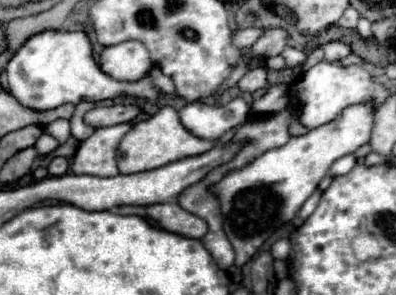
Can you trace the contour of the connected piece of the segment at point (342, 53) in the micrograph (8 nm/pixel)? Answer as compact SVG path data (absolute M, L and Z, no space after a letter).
M330 41L322 49L324 49L324 55L326 55L326 61L340 61L340 59L344 59L352 53L352 49L342 41Z

